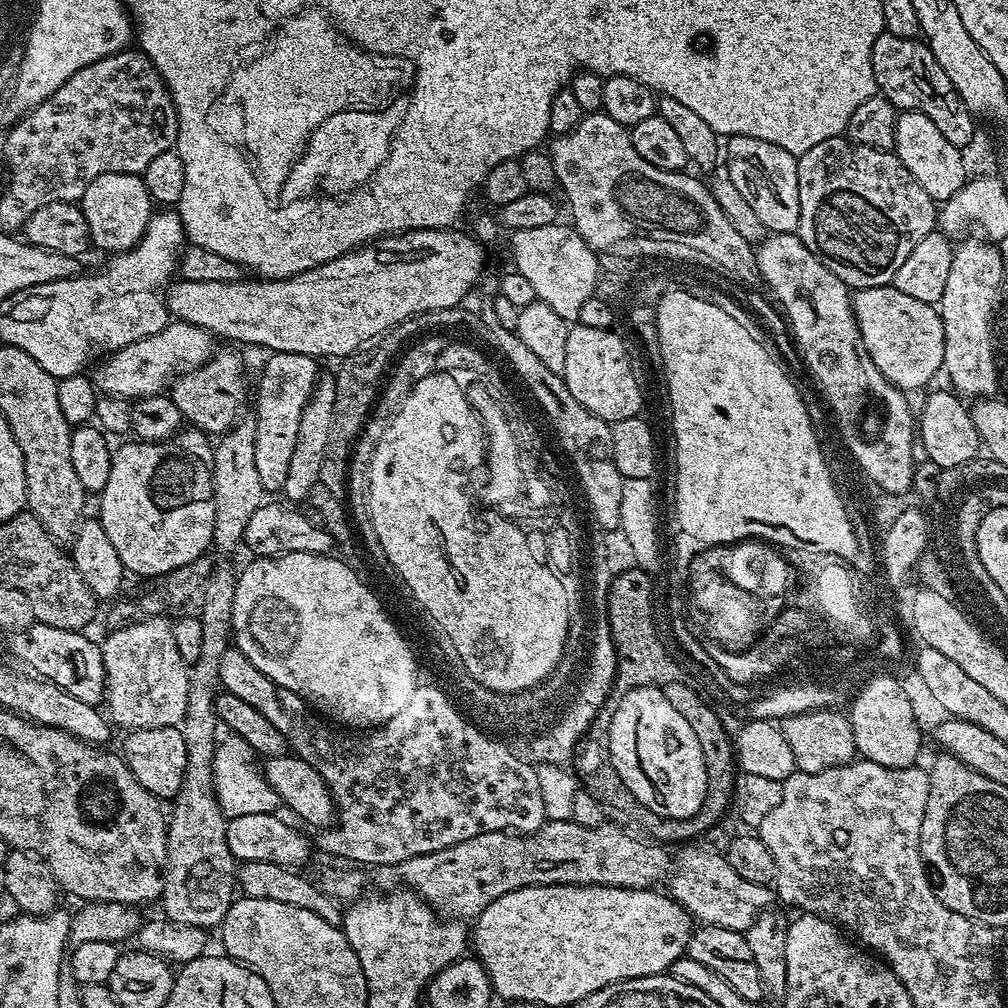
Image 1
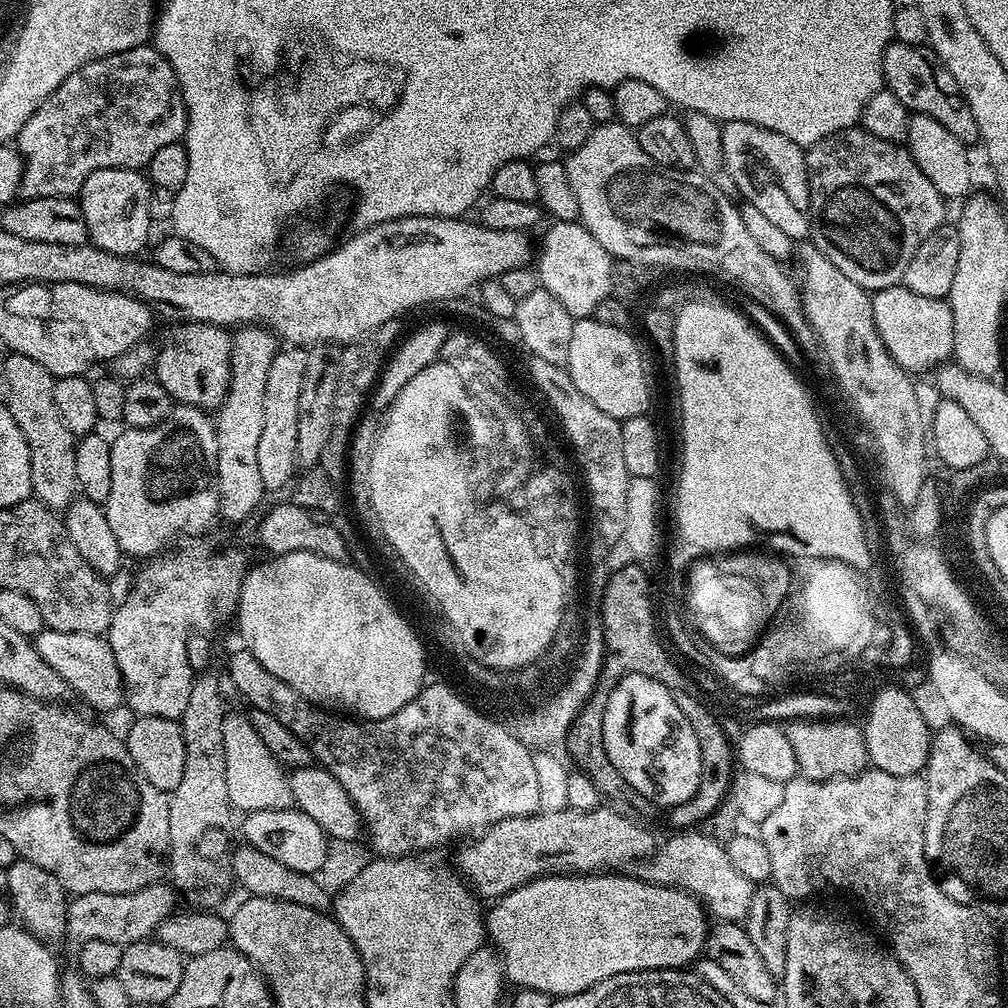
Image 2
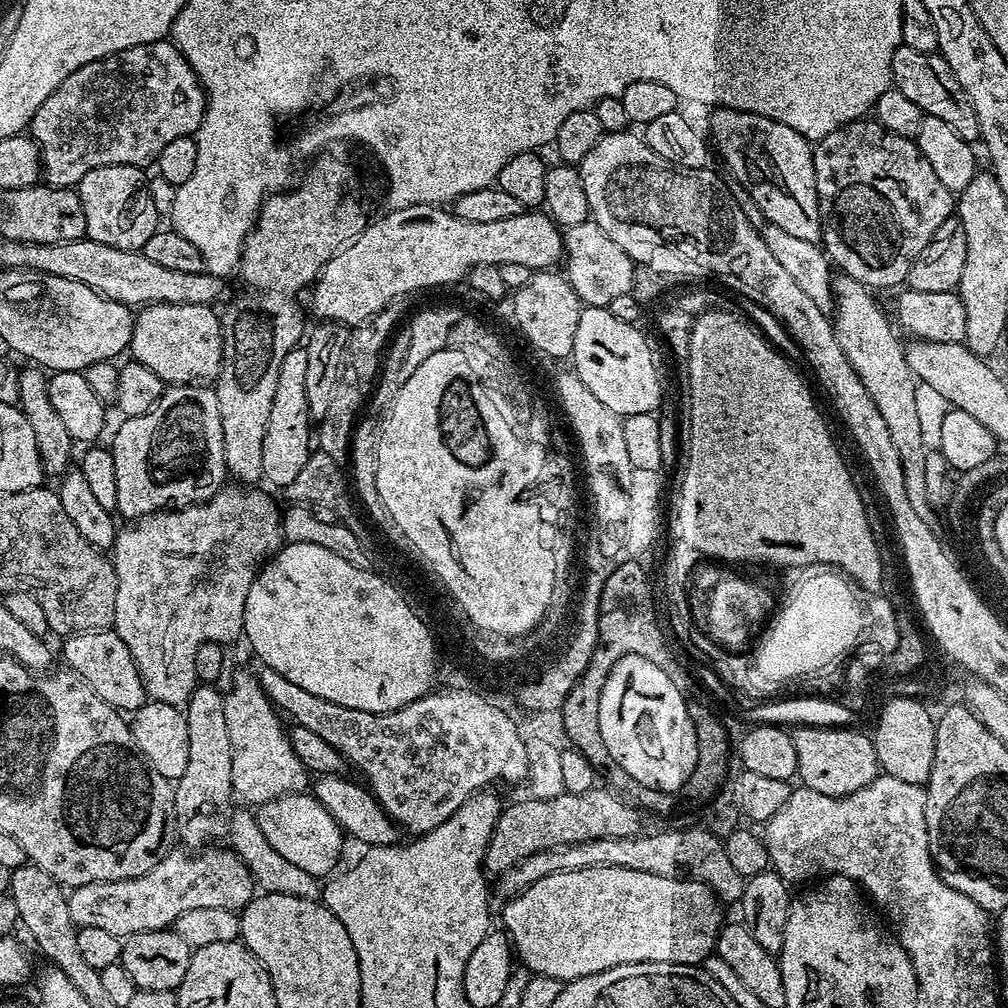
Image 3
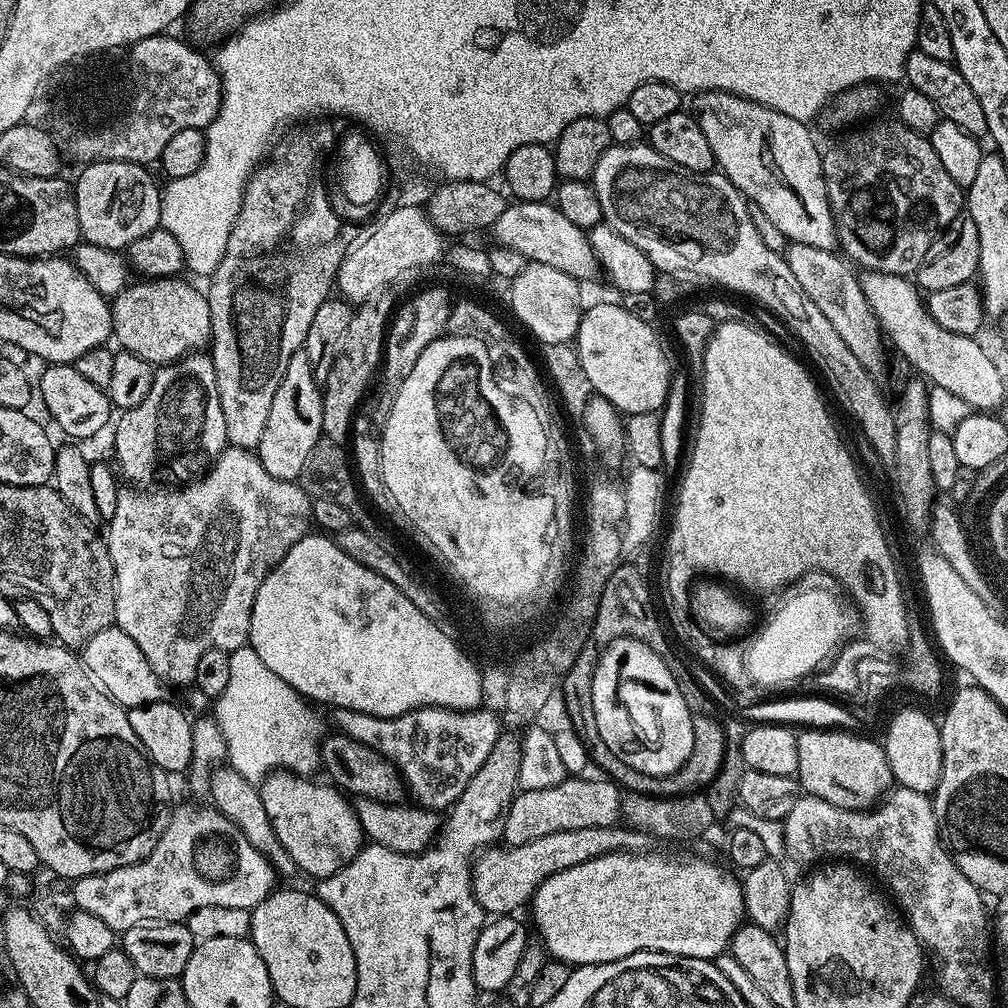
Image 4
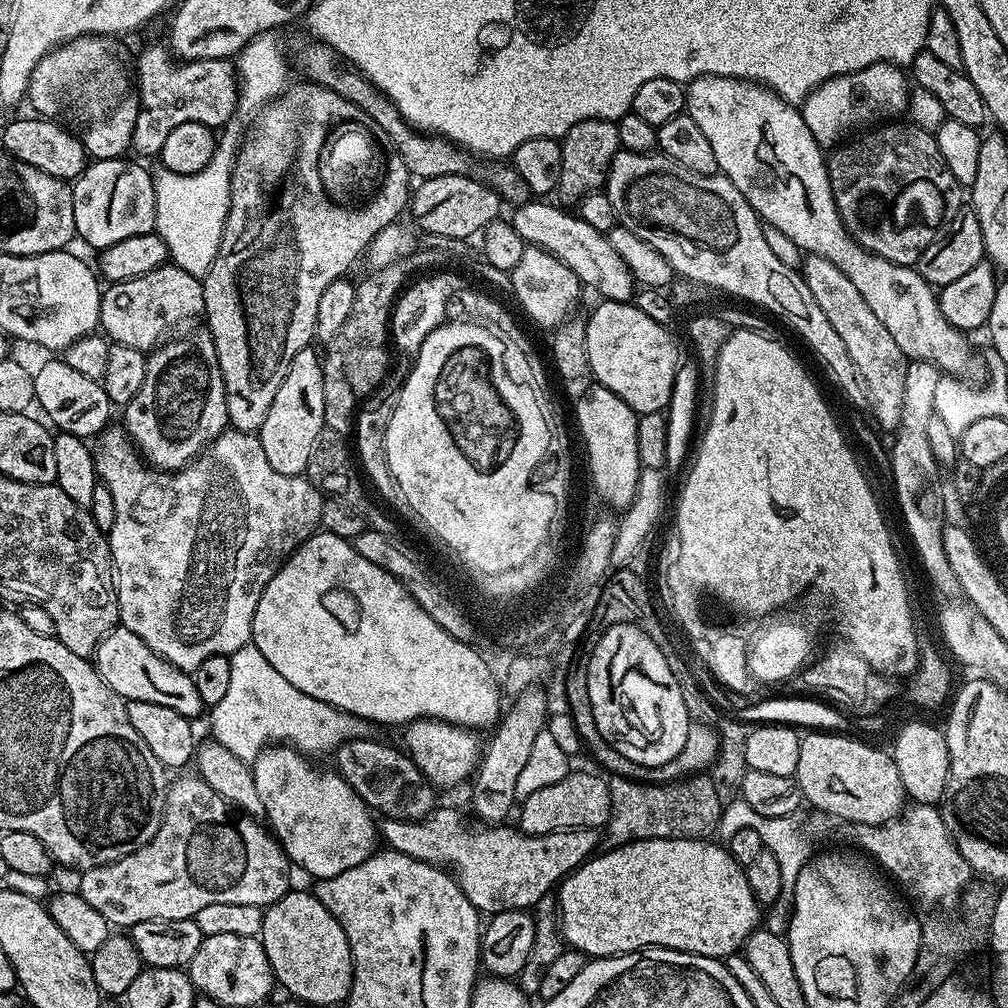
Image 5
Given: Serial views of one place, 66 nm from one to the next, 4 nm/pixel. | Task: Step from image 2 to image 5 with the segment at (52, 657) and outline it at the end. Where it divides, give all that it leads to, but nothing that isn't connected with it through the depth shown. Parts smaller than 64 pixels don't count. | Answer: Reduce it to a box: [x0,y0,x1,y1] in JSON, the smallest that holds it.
[94,626,205,718]

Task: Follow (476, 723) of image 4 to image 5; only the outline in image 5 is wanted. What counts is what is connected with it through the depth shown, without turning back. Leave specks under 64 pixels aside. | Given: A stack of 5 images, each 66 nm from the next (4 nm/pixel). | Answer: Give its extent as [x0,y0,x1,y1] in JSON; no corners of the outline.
[403,720,482,789]

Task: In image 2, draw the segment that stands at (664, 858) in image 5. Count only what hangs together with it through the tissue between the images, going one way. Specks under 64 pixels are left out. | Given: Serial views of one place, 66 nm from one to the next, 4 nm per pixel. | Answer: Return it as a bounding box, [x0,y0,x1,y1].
[486,874,709,998]

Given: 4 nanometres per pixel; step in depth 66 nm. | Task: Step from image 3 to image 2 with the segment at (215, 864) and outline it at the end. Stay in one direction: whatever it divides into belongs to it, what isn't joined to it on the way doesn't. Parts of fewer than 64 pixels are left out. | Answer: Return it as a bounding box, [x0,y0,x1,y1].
[67,882,177,946]

